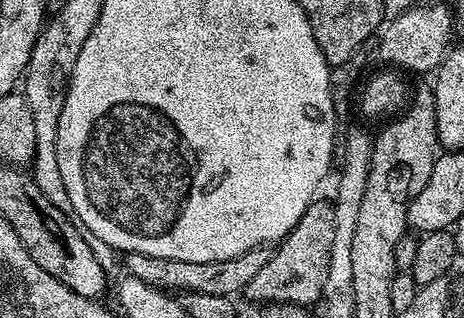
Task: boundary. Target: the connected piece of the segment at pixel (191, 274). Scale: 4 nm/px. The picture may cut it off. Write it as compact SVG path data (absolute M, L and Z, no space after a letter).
M264 245L254 247L237 257L229 257L229 261L173 261L165 257L149 257L141 253L130 253L126 256L127 271L153 286L159 293L209 293L216 297L235 297L239 291L246 292L249 281L257 277L259 270L269 262L272 248Z

